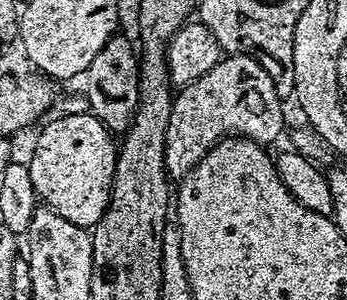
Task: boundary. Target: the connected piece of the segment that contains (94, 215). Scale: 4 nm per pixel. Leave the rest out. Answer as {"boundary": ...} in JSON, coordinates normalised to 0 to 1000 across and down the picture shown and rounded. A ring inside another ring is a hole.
{"boundary":[[[265,373],[159,400],[121,430],[92,497],[92,537],[78,540],[104,653],[135,693],[167,703],[179,730],[262,767],[317,677],[337,473]]]}

